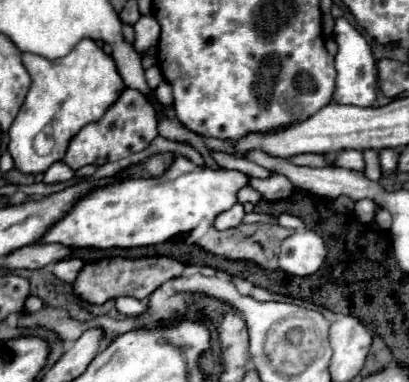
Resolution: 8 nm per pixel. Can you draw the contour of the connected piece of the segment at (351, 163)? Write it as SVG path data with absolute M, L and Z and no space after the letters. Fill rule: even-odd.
M342 150L340 154L334 156L334 164L340 168L356 170L356 172L364 172L364 168L366 168L364 154L360 150Z

